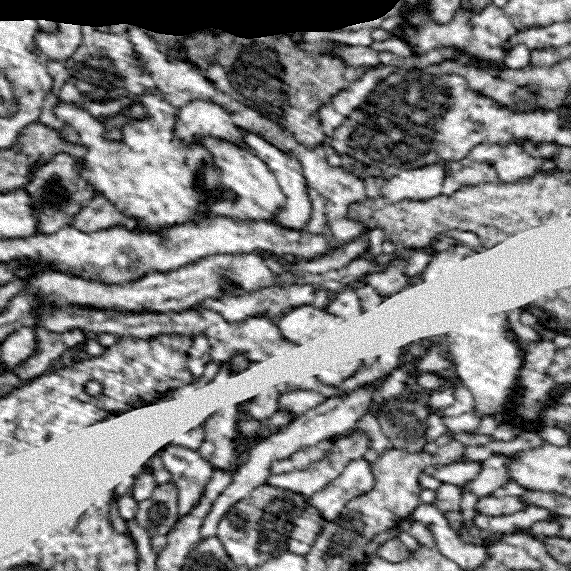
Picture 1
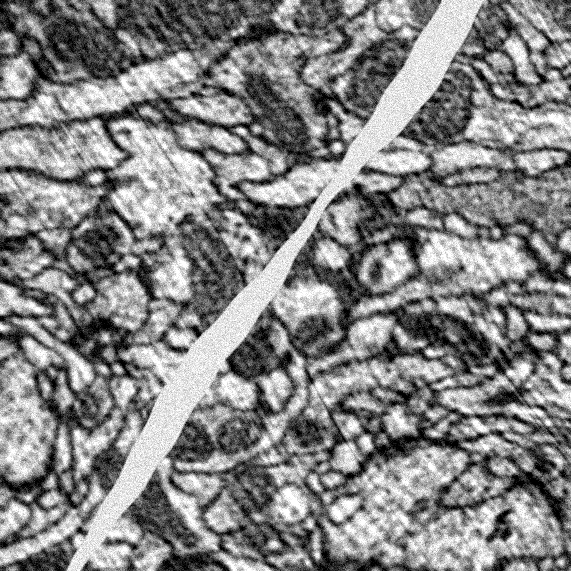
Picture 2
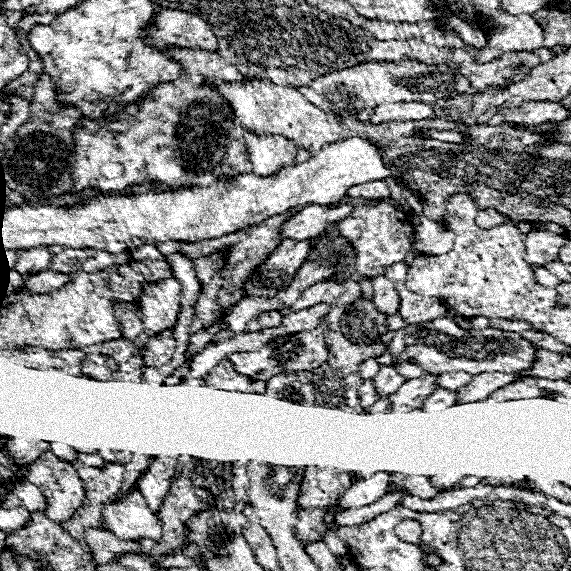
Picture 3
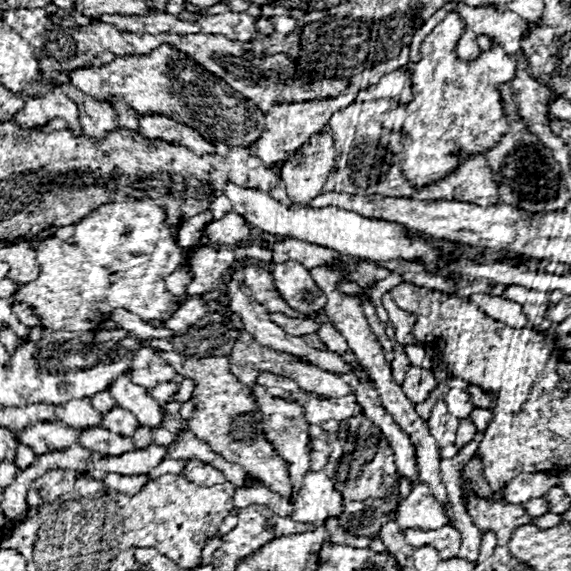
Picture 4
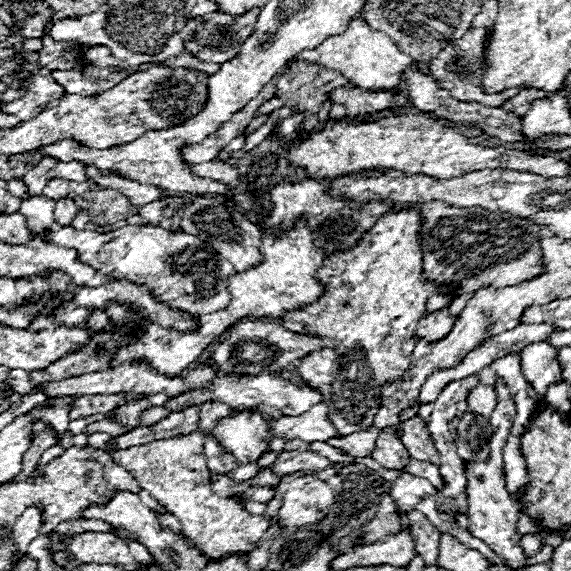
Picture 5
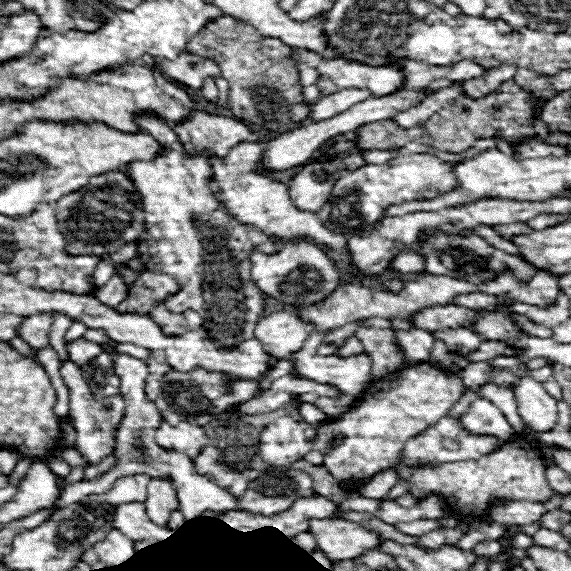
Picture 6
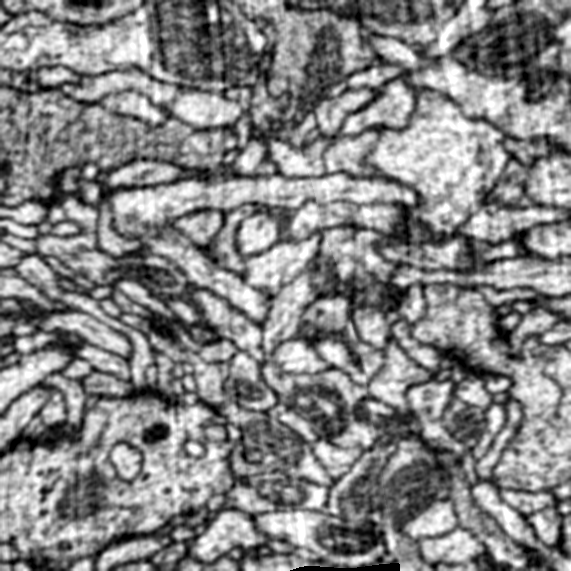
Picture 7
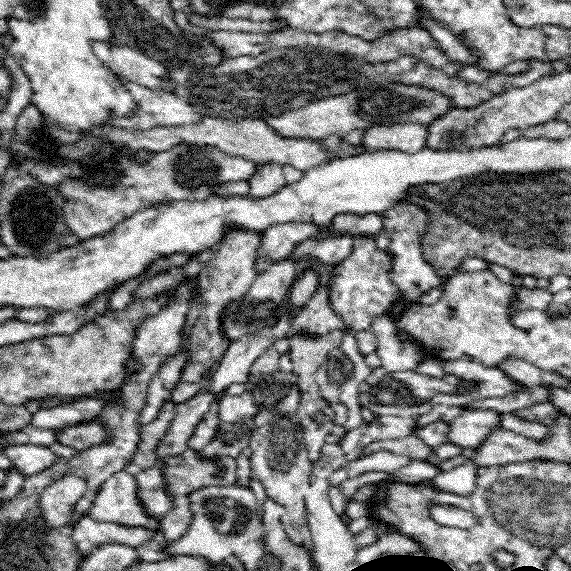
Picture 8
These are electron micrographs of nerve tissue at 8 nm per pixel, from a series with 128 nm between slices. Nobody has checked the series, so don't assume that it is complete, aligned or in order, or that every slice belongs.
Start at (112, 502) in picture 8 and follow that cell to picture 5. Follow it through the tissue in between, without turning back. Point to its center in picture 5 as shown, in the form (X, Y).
(454, 557)

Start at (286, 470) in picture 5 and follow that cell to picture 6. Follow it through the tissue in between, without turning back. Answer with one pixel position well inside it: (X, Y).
(268, 401)

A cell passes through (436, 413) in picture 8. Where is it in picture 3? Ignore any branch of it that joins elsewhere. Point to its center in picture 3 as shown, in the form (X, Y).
(448, 381)

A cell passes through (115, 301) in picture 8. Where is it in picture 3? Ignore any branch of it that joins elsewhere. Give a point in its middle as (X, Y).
(247, 249)

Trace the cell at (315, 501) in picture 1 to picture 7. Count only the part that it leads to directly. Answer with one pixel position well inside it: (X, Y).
(243, 387)

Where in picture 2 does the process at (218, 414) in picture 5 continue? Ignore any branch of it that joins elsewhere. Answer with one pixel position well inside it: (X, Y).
(351, 426)

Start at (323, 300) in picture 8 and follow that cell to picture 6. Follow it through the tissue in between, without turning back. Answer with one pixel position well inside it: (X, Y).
(172, 324)

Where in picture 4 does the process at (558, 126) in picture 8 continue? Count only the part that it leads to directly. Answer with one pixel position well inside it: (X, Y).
(35, 113)

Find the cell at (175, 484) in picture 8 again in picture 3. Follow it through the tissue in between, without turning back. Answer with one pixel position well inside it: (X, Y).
(201, 482)

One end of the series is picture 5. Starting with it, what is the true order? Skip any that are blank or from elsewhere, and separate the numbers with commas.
5, 6, 2, 7, 1, 4, 3, 8

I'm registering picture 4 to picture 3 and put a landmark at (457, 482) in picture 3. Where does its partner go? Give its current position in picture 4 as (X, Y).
(117, 459)

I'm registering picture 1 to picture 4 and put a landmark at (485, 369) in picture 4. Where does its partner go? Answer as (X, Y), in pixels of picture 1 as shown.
(83, 406)

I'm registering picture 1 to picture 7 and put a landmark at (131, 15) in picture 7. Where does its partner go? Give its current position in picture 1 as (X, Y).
(478, 91)

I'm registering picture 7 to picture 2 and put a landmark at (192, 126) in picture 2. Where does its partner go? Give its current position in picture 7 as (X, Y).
(379, 120)

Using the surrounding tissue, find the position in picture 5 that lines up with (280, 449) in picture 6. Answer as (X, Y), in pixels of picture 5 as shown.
(306, 505)

